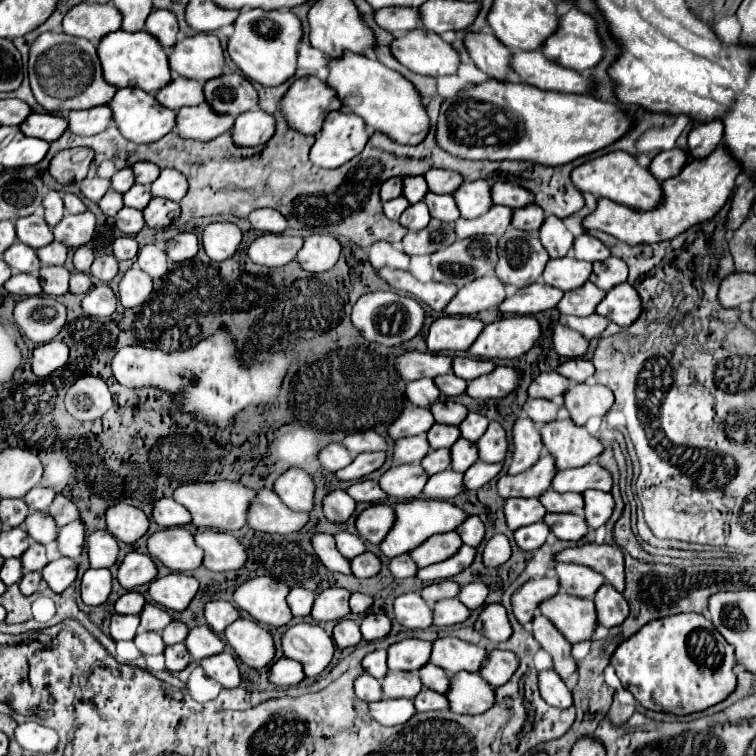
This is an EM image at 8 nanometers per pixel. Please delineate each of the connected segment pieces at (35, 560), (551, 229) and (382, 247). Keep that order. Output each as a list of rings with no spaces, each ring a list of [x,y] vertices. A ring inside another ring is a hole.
[[[32,542],[32,546],[22,554],[22,566],[24,566],[24,572],[40,572],[46,564],[48,564],[48,558],[46,558],[46,548],[42,544],[36,544]]]
[[[548,216],[540,228],[540,242],[550,254],[550,258],[562,258],[570,252],[574,244],[574,236],[564,226],[564,222],[556,216]]]
[[[376,242],[370,248],[368,260],[374,268],[400,268],[400,270],[408,270],[410,268],[410,256],[406,252],[402,252],[400,248],[388,244],[388,242]]]

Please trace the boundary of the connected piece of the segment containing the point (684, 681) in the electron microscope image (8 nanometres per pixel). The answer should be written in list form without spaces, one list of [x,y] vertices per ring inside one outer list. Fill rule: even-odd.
[[[676,614],[646,624],[638,634],[618,646],[610,664],[614,666],[622,686],[632,692],[632,696],[646,710],[666,712],[674,716],[704,712],[706,708],[724,702],[736,688],[734,648],[724,640],[724,636],[720,636],[720,632],[716,632],[714,624],[702,614]]]

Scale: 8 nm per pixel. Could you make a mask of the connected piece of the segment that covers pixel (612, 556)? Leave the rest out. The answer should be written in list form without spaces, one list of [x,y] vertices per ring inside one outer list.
[[[610,544],[574,546],[556,554],[556,560],[588,566],[600,572],[606,578],[606,582],[612,584],[618,592],[624,592],[624,556],[618,546],[610,546]]]

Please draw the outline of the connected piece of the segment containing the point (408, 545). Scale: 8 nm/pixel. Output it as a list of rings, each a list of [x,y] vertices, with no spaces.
[[[416,498],[416,500],[400,502],[400,504],[394,504],[394,510],[396,510],[396,524],[392,526],[390,534],[380,544],[380,550],[388,558],[412,552],[412,548],[418,548],[420,544],[424,544],[424,540],[428,540],[434,534],[454,532],[468,518],[468,514],[462,508],[454,506],[452,502],[448,502],[448,500],[432,500],[432,498]]]

